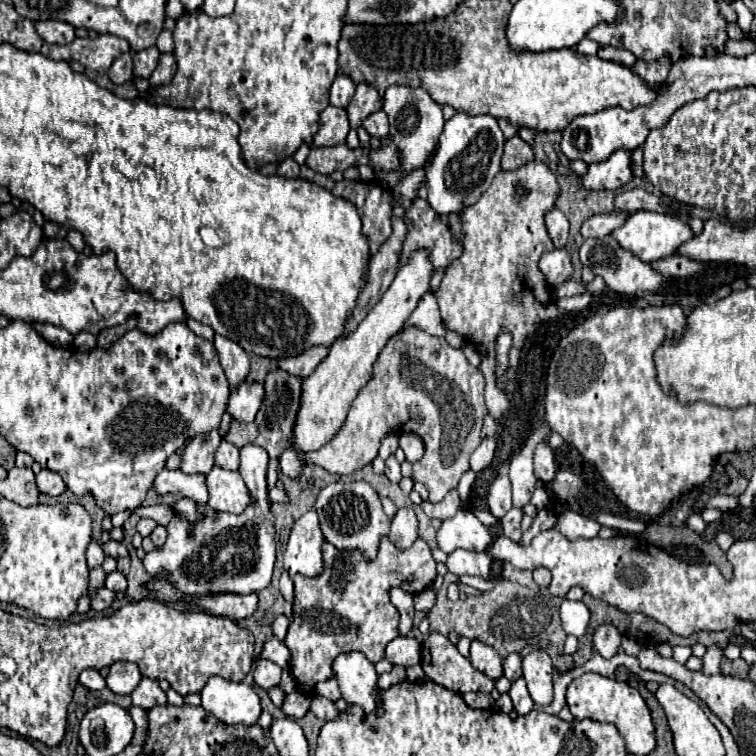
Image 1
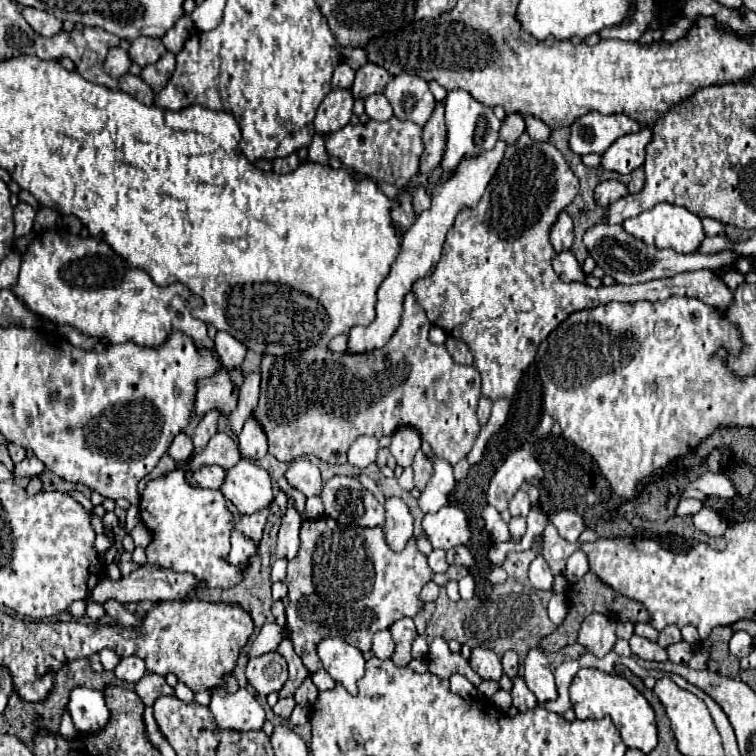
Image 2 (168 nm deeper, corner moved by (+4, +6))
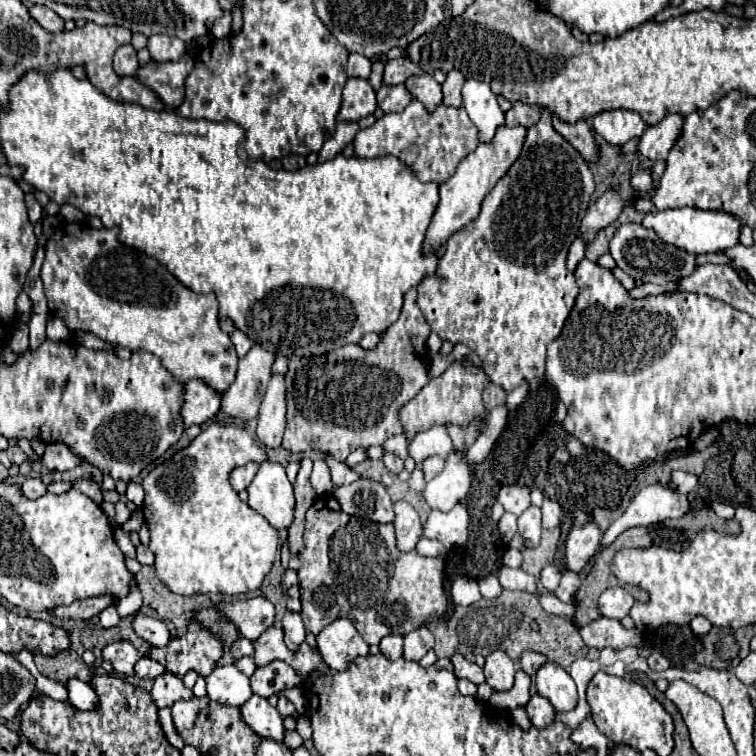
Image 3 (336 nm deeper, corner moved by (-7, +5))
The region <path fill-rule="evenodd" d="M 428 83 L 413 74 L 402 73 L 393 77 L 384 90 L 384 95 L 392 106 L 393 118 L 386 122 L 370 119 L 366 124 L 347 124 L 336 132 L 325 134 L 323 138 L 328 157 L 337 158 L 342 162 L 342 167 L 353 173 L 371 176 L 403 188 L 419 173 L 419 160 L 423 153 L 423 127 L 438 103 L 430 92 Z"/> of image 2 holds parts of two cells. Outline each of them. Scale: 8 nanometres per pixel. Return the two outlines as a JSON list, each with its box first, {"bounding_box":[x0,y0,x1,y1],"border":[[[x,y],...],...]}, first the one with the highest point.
[{"bounding_box":[384,73,438,127],"border":[[[402,73],[393,77],[384,90],[384,95],[390,106],[392,106],[393,117],[399,118],[400,121],[415,122],[416,125],[424,127],[431,118],[436,103],[438,103],[432,92],[430,92],[428,83],[426,80],[413,74]]]},{"bounding_box":[323,117,423,188],"border":[[[393,117],[386,122],[370,119],[366,124],[347,124],[336,132],[325,134],[323,138],[328,157],[340,160],[342,167],[403,188],[419,173],[419,160],[423,153],[422,131],[423,127],[415,122]]]}]

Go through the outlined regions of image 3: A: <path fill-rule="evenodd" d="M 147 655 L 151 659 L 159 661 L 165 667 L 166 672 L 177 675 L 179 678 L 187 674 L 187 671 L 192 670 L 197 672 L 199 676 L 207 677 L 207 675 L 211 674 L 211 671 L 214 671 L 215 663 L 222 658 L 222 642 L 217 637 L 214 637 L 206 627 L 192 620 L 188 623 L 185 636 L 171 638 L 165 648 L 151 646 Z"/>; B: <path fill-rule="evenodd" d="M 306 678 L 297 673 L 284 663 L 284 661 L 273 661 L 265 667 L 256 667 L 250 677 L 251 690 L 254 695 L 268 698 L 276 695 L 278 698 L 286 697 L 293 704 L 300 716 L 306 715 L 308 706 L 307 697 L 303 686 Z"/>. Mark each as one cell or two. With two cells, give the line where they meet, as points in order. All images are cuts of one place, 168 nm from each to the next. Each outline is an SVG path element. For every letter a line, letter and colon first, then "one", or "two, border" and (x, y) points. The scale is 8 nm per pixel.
A: one
B: two, border (302, 687), (290, 686), (282, 688), (274, 694)

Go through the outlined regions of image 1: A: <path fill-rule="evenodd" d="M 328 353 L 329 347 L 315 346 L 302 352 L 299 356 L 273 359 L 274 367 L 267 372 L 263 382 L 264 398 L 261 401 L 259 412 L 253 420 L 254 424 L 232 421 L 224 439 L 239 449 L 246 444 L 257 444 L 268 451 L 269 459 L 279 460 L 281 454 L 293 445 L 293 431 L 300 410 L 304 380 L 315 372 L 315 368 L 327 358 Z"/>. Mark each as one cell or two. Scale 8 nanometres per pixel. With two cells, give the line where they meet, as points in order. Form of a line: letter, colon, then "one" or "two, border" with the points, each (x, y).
A: two, border (274, 366), (290, 372), (305, 378)

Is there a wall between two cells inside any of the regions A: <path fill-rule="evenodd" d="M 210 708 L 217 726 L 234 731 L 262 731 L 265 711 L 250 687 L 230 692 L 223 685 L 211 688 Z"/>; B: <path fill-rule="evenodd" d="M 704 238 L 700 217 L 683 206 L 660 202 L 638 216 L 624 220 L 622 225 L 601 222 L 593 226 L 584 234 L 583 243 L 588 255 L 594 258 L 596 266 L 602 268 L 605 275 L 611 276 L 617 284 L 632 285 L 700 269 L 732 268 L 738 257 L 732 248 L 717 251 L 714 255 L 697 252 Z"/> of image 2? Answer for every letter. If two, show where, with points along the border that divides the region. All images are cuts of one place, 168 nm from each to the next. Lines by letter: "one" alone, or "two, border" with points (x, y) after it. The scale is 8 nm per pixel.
A: one
B: two, border (622, 225), (630, 234), (648, 245), (660, 249), (670, 248), (680, 253), (696, 251)

